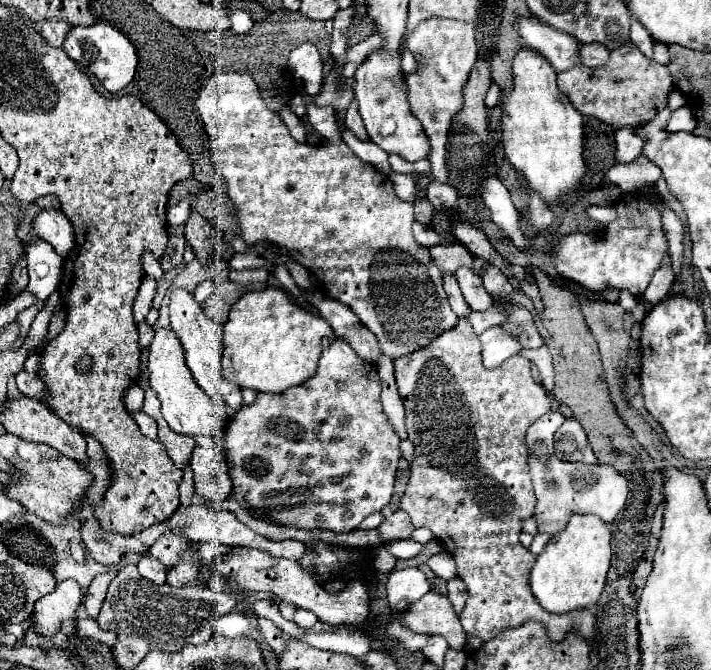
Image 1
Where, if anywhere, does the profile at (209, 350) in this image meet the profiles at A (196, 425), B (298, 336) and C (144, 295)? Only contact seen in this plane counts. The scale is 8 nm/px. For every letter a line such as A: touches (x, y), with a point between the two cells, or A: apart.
A: touches (191, 371)
B: touches (220, 351)
C: apart

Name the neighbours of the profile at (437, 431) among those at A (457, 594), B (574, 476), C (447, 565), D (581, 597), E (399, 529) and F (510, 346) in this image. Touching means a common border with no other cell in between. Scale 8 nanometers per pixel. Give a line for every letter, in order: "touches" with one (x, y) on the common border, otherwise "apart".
A: touches (466, 593)
B: touches (527, 461)
C: touches (454, 560)
D: touches (540, 603)
E: touches (409, 517)
F: touches (483, 360)

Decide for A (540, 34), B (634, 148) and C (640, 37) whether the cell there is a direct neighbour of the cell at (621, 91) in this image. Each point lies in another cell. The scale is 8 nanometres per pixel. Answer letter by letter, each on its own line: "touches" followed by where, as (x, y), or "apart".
A: touches (569, 67)
B: touches (623, 127)
C: touches (639, 49)

